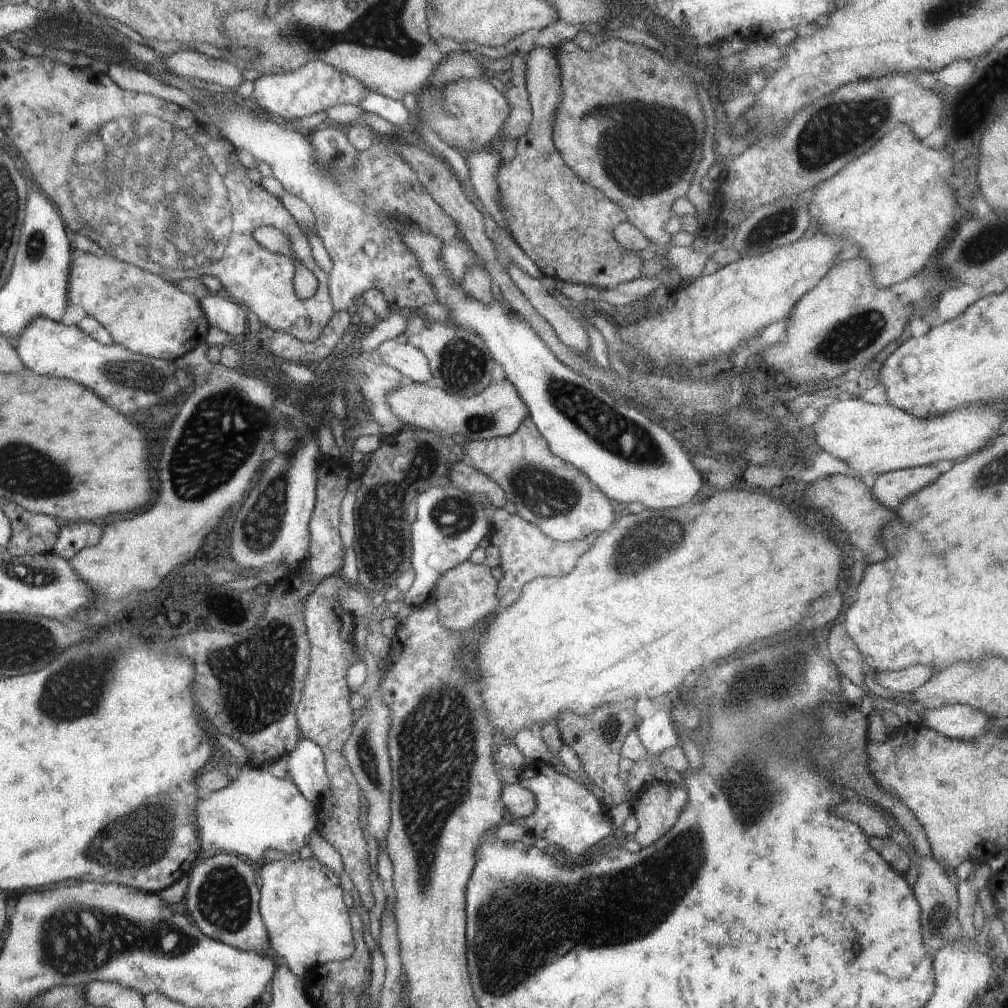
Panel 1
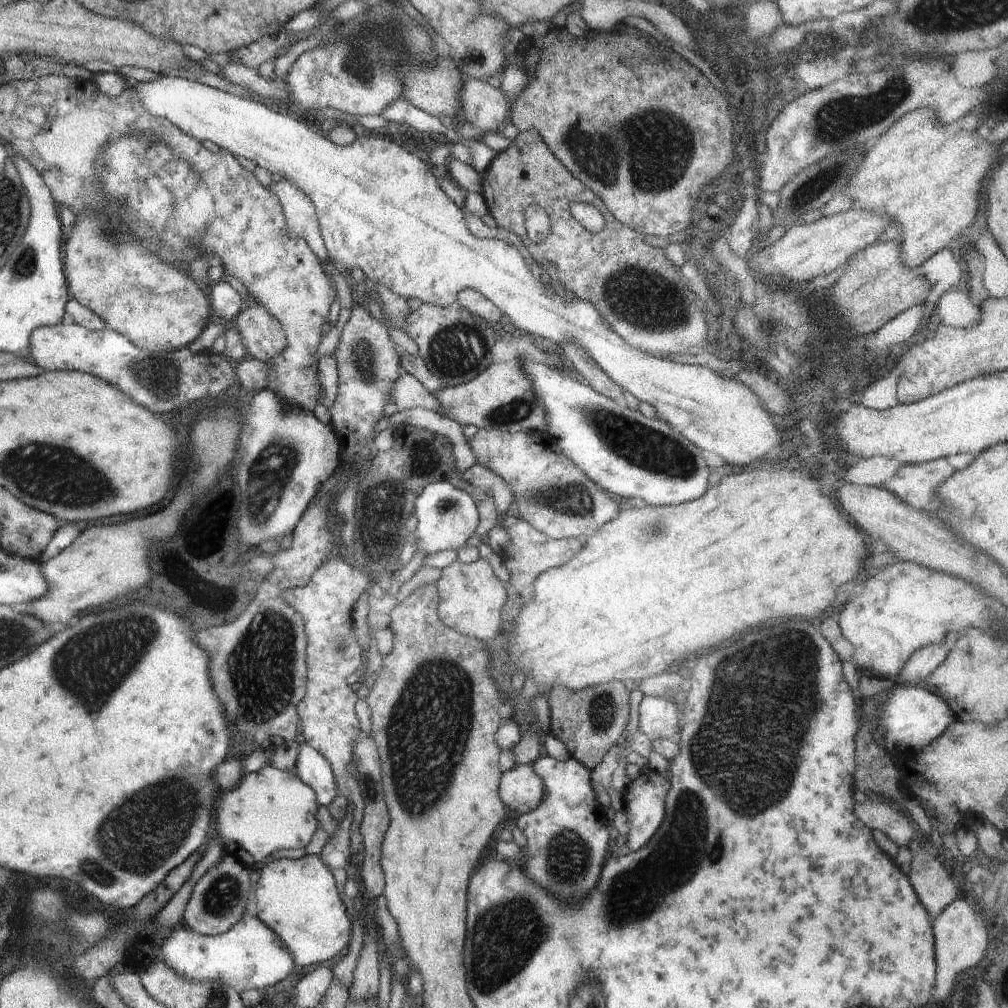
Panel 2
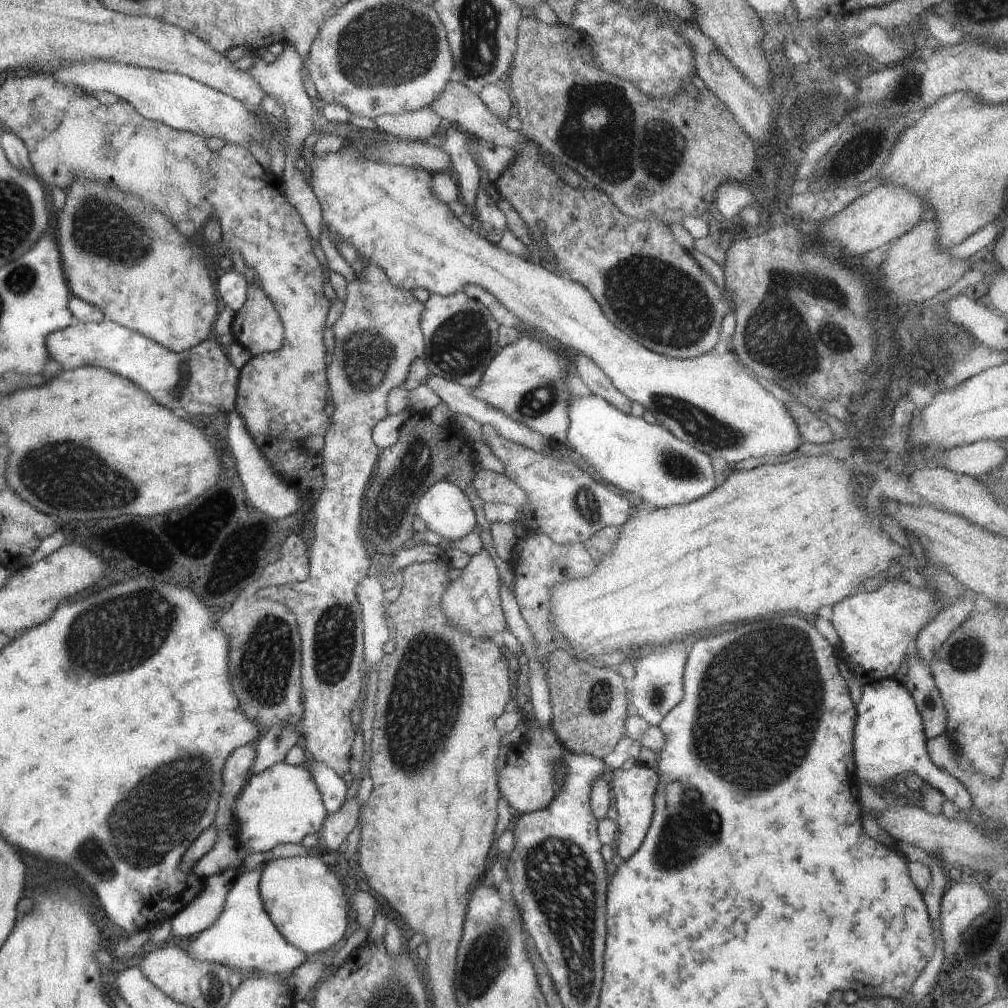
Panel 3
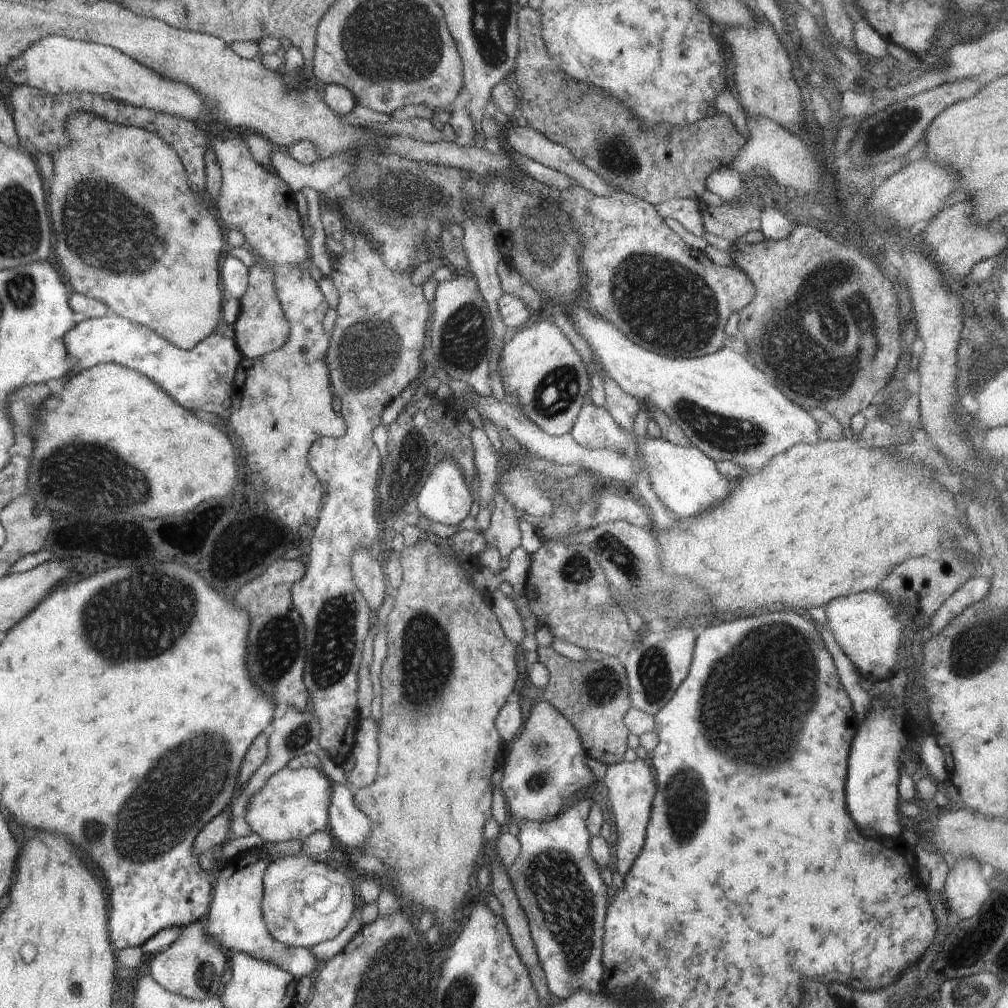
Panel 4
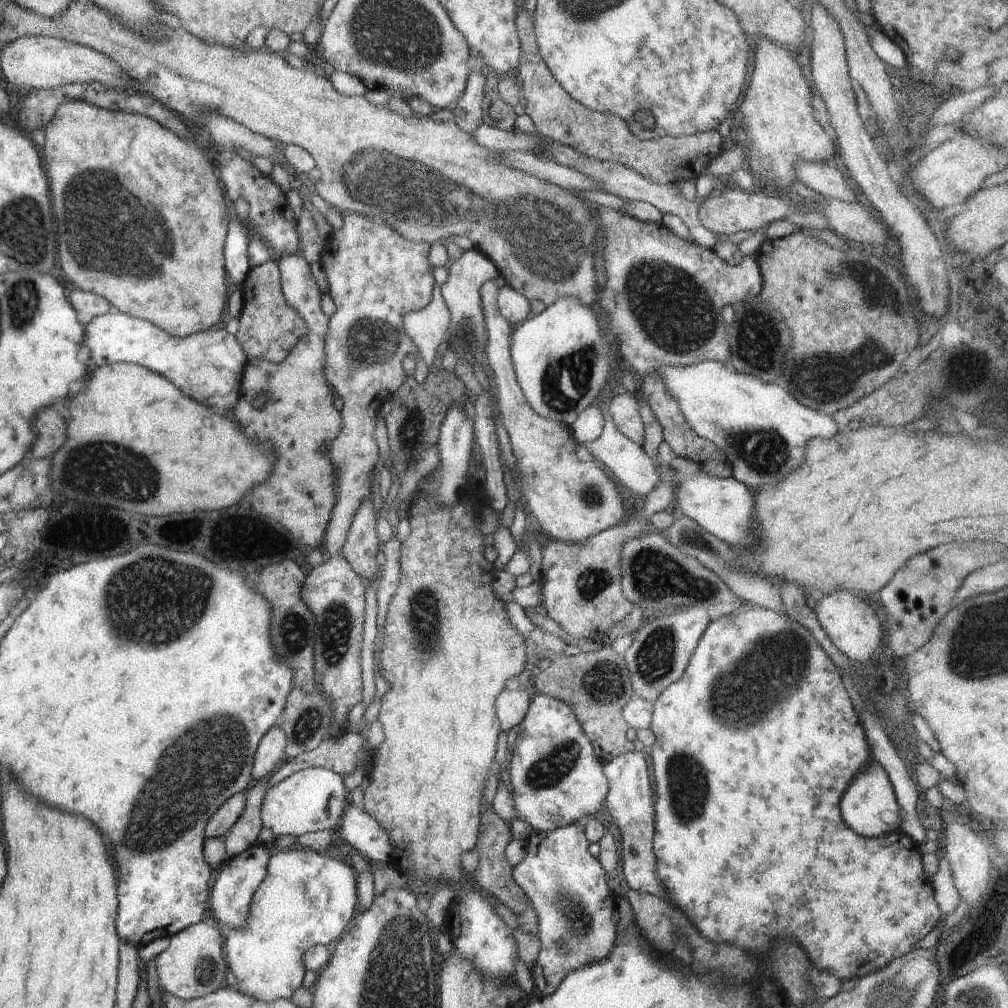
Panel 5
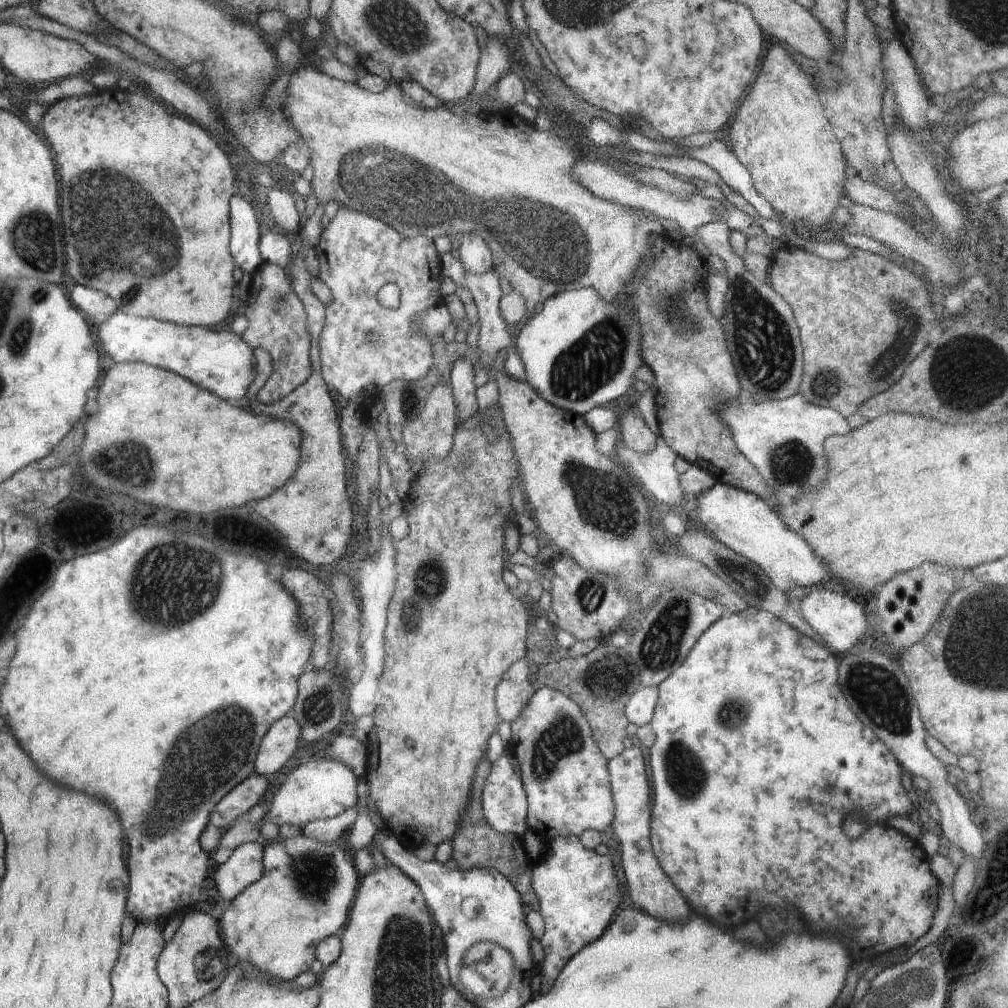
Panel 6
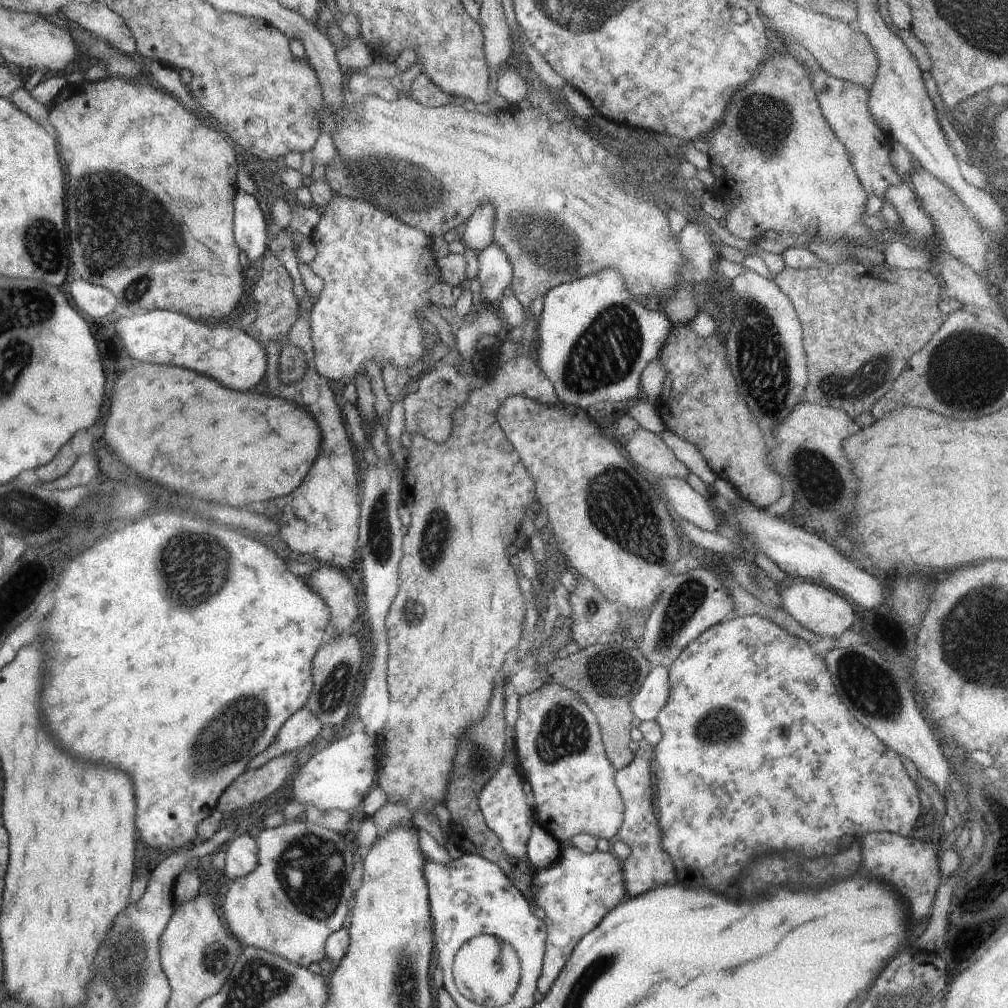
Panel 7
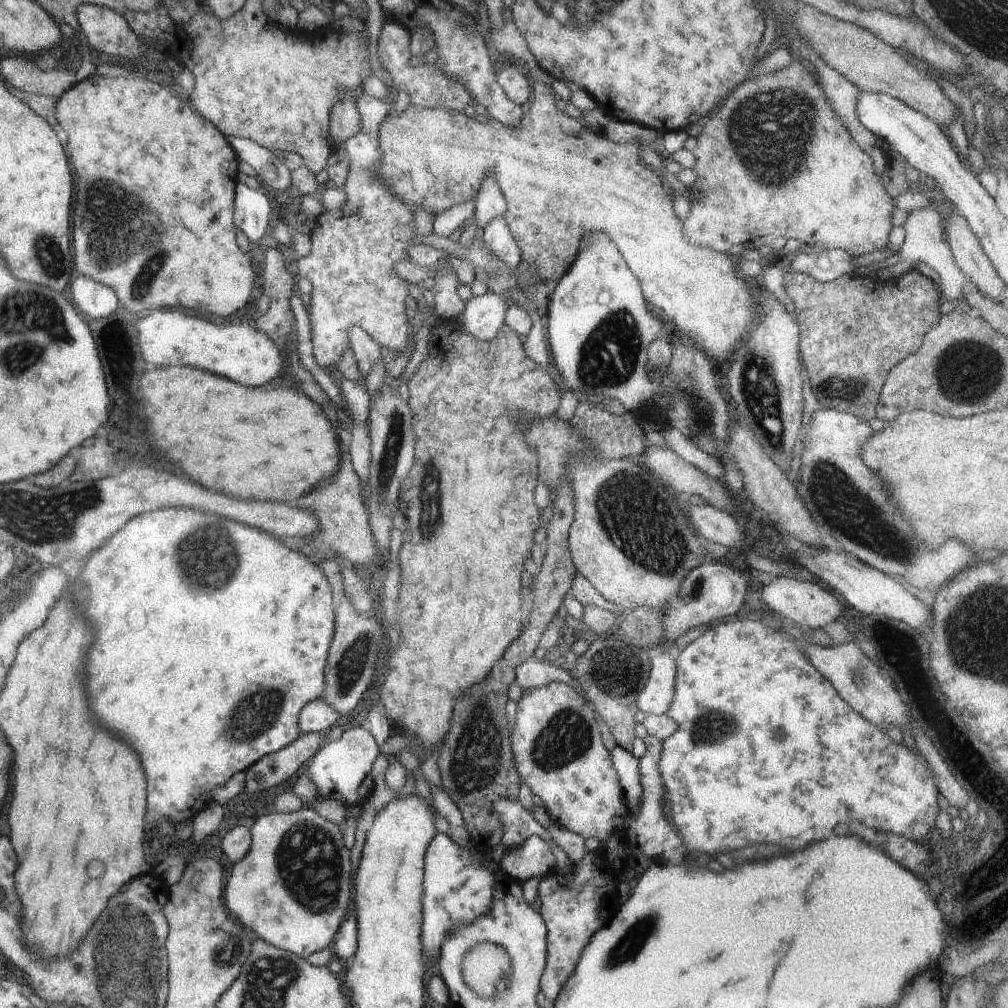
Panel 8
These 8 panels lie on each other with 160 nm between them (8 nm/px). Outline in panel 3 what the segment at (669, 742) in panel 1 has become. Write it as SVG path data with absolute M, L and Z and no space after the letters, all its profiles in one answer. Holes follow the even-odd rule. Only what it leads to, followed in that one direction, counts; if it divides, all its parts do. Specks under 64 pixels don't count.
M678 642L650 648L648 652L641 652L634 663L634 678L626 680L625 686L630 693L631 706L635 714L640 715L652 727L658 727L665 716L684 696L683 672L687 655L680 648Z

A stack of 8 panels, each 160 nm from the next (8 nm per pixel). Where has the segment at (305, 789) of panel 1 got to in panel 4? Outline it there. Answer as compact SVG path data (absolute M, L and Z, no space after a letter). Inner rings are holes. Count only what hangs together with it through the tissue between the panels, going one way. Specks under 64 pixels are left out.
M331 780L330 791L328 831L332 833L336 844L357 851L369 837L370 819L356 808L348 787Z

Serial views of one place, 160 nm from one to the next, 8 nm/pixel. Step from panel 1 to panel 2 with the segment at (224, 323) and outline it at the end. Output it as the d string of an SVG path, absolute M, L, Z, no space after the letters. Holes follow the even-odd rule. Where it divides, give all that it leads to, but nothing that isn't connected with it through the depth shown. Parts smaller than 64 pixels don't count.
M226 279L217 282L210 292L209 305L212 308L212 316L220 321L236 318L245 304Z

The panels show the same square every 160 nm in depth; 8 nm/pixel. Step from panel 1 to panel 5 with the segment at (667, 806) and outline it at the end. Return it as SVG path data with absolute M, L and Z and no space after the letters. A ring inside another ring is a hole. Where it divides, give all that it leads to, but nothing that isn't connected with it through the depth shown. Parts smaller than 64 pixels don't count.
M626 751L603 766L608 781L608 792L604 804L608 808L616 826L620 828L623 875L628 886L636 892L646 892L667 902L667 894L656 874L656 861L653 847L654 811L653 790L646 767L646 758L640 751Z

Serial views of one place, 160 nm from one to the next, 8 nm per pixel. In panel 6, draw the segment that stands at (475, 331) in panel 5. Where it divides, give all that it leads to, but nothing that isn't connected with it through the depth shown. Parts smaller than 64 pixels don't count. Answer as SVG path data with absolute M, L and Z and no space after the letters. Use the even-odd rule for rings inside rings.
M478 234L464 235L458 251L459 262L466 272L481 275L493 270L492 253Z

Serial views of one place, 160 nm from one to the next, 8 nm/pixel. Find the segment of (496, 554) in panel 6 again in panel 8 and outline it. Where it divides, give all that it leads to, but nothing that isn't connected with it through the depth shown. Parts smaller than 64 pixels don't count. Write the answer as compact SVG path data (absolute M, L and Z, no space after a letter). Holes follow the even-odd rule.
M502 325L496 338L491 341L478 340L470 333L460 332L456 328L448 330L446 340L452 342L452 348L446 354L441 348L442 344L440 342L432 340L427 344L432 354L429 354L428 358L419 366L415 375L406 382L409 388L409 401L407 403L413 414L415 455L414 464L405 478L399 494L399 501L402 504L399 510L410 522L410 544L403 543L399 558L401 573L399 576L400 588L397 607L400 612L398 612L397 620L400 624L402 638L390 652L390 662L388 662L390 670L388 670L388 676L386 676L386 680L380 688L380 698L381 703L385 706L385 715L394 730L400 731L404 735L410 734L422 744L423 754L418 753L416 749L409 748L409 751L420 761L424 761L430 756L431 752L440 748L440 744L442 744L449 729L454 700L457 700L458 696L463 695L472 685L480 684L490 674L492 668L500 662L510 643L517 639L522 631L521 623L524 621L522 620L524 616L520 610L523 603L523 598L520 595L520 590L522 590L520 576L524 571L524 561L531 557L532 546L536 544L534 533L536 529L541 528L541 510L535 503L535 486L537 485L535 454L527 448L520 438L514 436L514 430L512 430L510 422L514 422L515 426L516 418L520 420L522 416L526 416L526 419L541 419L556 415L561 398L561 391L548 371L531 358L528 358L528 355L524 352L523 338L518 336L508 325Z

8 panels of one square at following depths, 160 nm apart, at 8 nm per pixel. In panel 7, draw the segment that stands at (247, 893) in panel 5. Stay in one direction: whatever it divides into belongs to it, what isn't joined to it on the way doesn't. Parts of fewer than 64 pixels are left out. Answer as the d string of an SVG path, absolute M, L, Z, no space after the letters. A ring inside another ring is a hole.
M244 833L234 838L225 851L224 876L237 881L250 874L258 864L257 852L257 842L250 835Z

